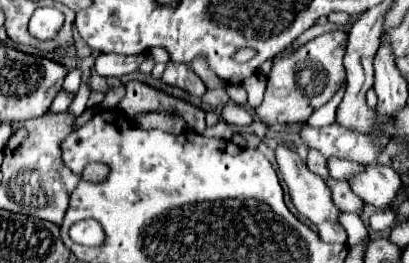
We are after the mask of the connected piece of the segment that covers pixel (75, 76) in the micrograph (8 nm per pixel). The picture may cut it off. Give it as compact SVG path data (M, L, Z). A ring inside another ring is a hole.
M79 67L71 69L71 71L66 75L66 78L64 79L62 89L68 93L76 95L80 86L81 75L82 71Z

